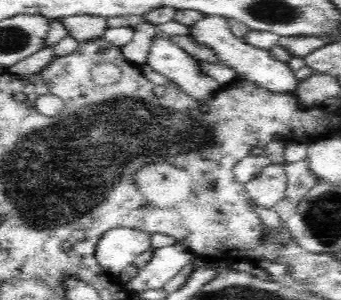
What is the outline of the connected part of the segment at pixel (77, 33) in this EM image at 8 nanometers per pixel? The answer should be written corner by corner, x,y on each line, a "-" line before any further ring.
67,16
63,18
48,18
48,24
59,22
67,37
73,39
77,45
87,45
101,41
106,34
105,20
89,16

